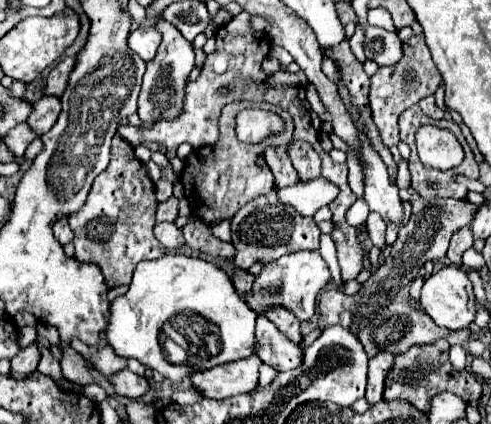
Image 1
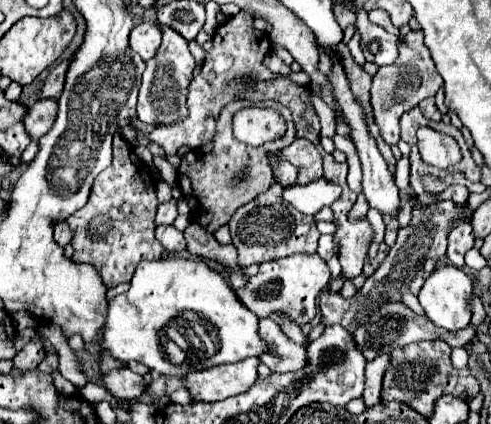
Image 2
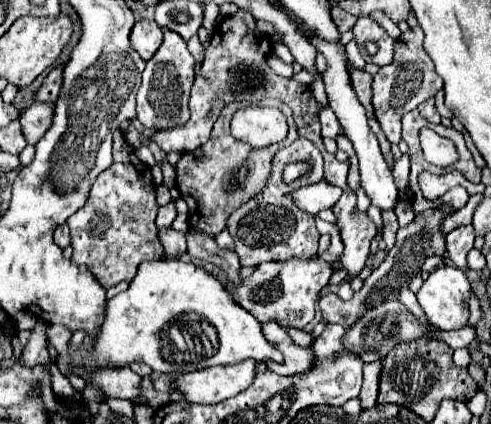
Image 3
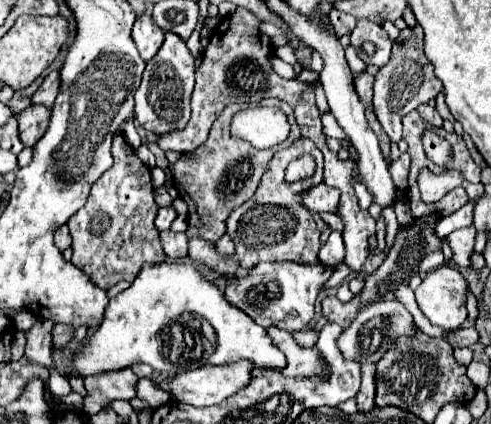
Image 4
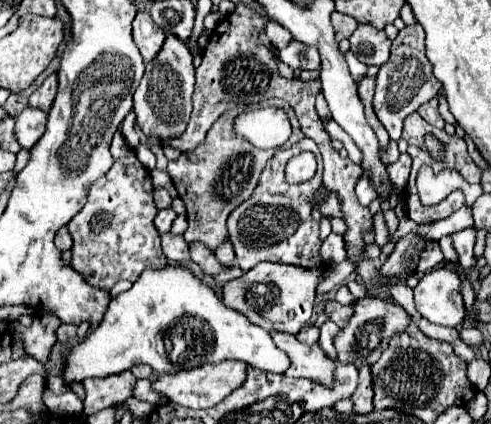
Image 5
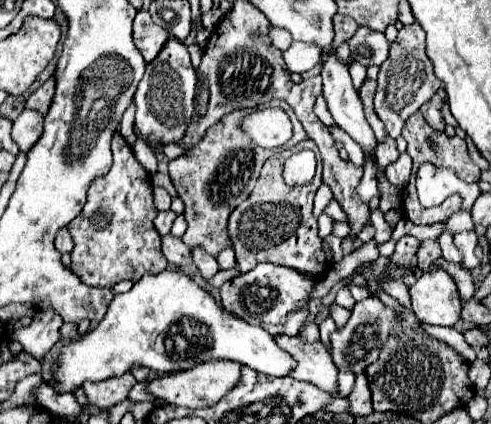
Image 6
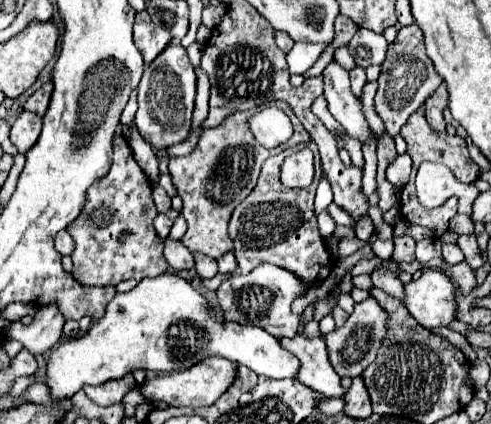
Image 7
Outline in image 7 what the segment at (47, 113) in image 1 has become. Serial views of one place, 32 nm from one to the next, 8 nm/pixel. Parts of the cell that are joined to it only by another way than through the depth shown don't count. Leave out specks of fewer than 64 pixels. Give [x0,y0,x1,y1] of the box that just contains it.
[10,110,42,154]

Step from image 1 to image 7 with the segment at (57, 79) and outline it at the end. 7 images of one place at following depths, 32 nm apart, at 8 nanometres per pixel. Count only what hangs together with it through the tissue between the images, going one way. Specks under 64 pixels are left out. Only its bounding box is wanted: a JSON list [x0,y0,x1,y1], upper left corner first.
[24,80,54,116]

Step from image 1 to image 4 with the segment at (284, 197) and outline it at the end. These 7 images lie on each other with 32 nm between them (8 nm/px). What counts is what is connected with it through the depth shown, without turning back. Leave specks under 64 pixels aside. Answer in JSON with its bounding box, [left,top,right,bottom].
[300,182,340,212]

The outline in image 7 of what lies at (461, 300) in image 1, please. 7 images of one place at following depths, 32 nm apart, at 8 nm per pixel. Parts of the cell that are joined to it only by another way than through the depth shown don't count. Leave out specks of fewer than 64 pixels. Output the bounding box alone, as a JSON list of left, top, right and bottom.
[404,270,456,328]

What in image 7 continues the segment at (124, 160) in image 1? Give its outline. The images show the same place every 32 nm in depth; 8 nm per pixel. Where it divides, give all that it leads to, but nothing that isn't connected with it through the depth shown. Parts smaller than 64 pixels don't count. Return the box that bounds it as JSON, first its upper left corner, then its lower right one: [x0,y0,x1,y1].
[68,132,168,286]

